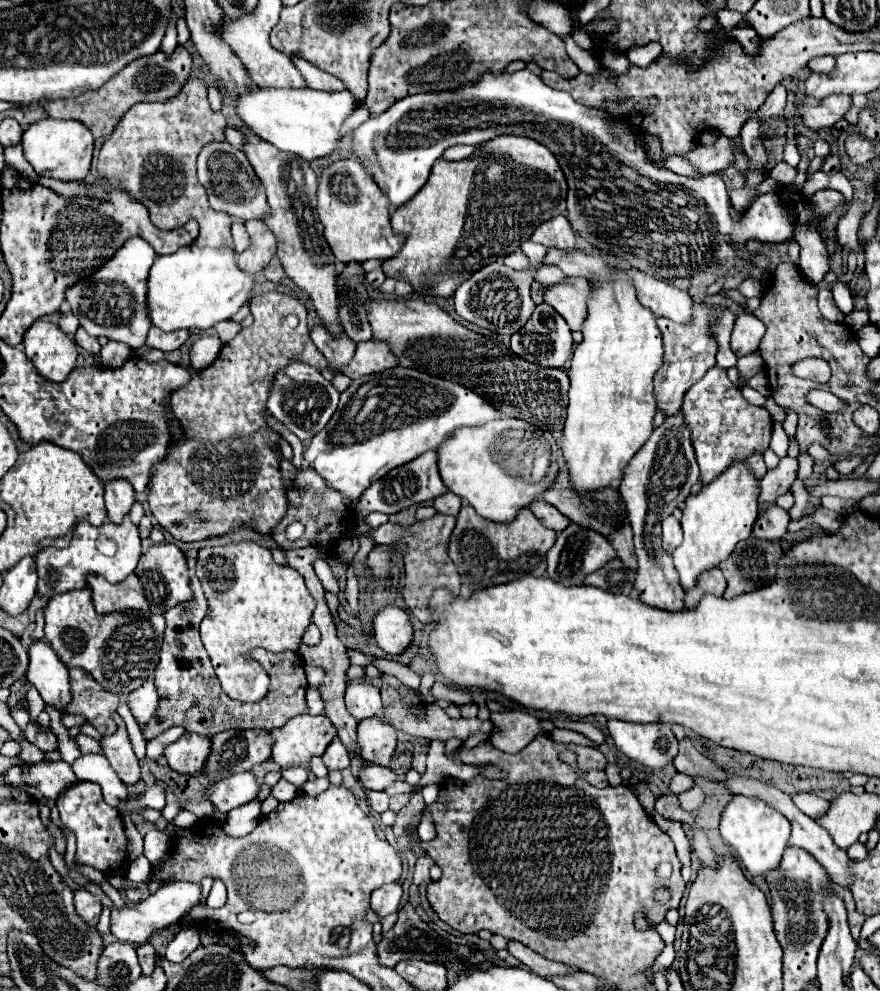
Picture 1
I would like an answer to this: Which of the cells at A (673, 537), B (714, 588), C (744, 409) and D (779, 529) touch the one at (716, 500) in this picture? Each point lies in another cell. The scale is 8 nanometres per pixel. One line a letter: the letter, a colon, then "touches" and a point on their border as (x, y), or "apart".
A: touches (682, 537)
B: touches (698, 576)
C: touches (723, 473)
D: touches (755, 521)

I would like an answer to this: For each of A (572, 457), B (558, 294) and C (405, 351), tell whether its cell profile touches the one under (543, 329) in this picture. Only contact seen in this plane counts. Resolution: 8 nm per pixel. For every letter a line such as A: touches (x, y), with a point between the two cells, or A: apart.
A: touches (571, 353)
B: touches (559, 314)
C: touches (531, 361)

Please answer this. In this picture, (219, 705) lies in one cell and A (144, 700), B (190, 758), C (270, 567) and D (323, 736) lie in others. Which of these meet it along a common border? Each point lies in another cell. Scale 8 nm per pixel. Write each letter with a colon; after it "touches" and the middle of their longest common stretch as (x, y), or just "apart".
A: touches (158, 701)
B: touches (198, 734)
C: touches (204, 646)
D: touches (288, 721)

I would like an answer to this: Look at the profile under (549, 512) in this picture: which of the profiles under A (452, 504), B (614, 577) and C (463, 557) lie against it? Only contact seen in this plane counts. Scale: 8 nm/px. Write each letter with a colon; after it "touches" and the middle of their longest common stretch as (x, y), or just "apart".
A: apart
B: apart
C: touches (541, 521)

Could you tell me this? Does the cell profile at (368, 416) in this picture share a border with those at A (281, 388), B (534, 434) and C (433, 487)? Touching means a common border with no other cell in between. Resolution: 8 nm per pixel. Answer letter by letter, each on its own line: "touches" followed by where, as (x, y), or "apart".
A: touches (329, 419)
B: touches (463, 427)
C: touches (389, 471)

